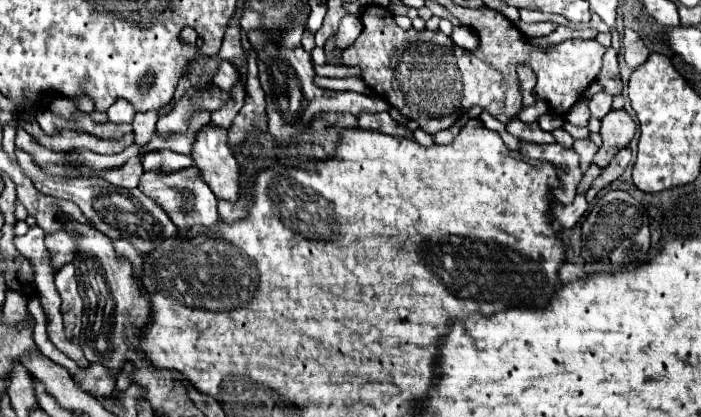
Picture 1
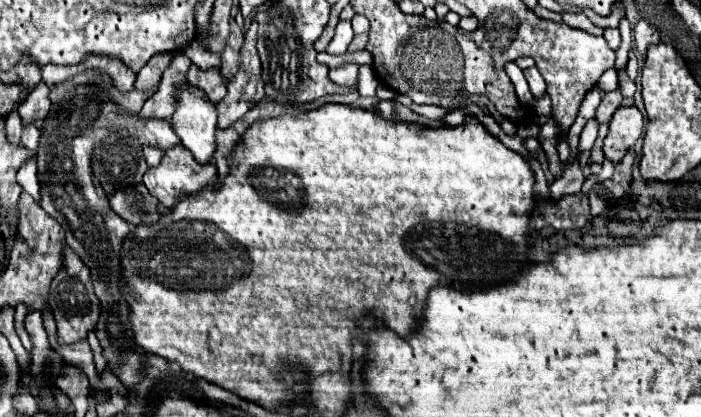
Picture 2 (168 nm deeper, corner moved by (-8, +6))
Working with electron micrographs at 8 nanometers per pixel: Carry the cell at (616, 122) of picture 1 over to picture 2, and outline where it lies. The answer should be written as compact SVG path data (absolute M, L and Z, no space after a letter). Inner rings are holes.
M620 107L612 115L608 135L604 139L604 155L612 163L618 163L624 153L636 143L642 135L644 119L636 107Z

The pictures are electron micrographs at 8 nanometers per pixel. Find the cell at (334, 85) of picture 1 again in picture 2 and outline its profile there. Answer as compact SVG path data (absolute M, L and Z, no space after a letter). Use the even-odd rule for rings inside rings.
M346 63L346 65L334 67L334 69L330 69L330 77L338 85L354 87L358 83L358 65L356 63Z

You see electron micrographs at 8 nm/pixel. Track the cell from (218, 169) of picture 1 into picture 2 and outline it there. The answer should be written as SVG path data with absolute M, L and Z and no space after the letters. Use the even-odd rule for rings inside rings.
M182 83L176 87L174 93L176 99L176 111L170 117L170 125L174 129L174 133L178 135L180 143L192 151L192 155L196 157L196 161L212 161L214 159L214 151L216 151L216 105L210 103L210 99L206 97L206 93L190 83Z

